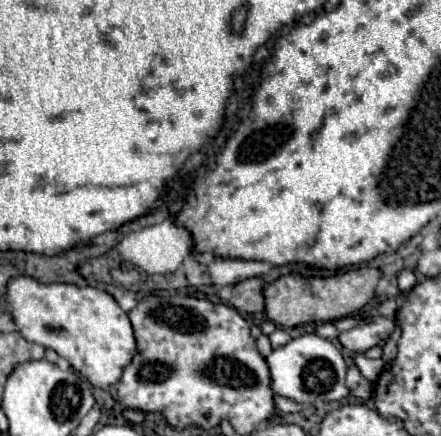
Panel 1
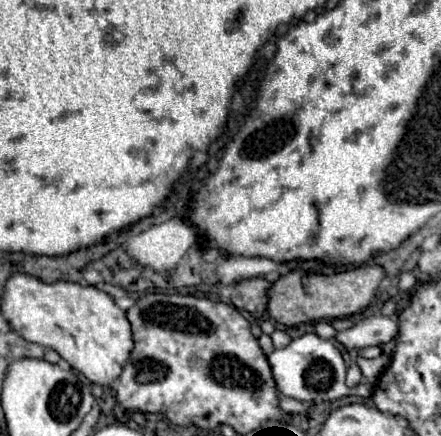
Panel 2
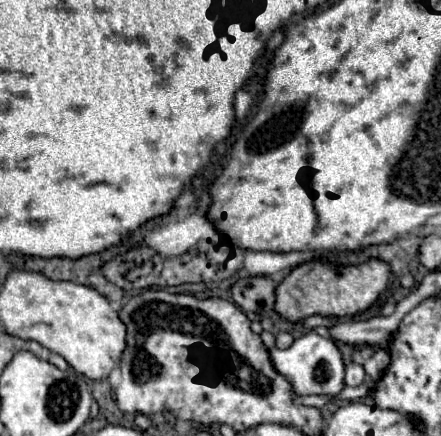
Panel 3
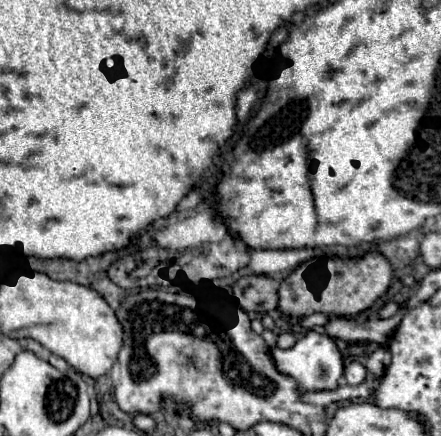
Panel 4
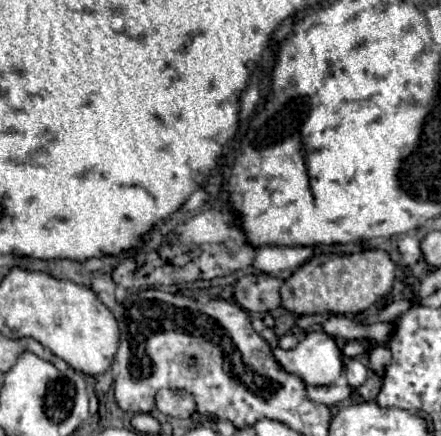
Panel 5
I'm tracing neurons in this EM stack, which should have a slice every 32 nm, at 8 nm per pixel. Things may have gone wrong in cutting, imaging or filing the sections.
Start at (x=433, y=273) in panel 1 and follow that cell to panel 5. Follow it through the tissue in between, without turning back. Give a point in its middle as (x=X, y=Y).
(x=437, y=246)

